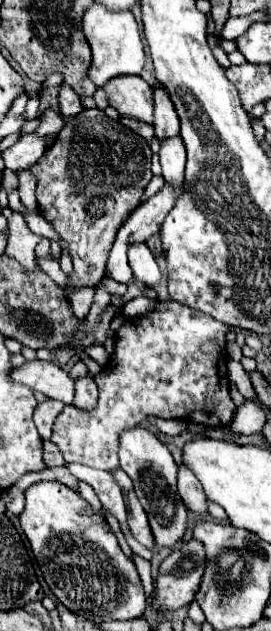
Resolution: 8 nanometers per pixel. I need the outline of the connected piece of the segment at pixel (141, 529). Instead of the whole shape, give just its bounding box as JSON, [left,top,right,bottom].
[113,469,155,549]

